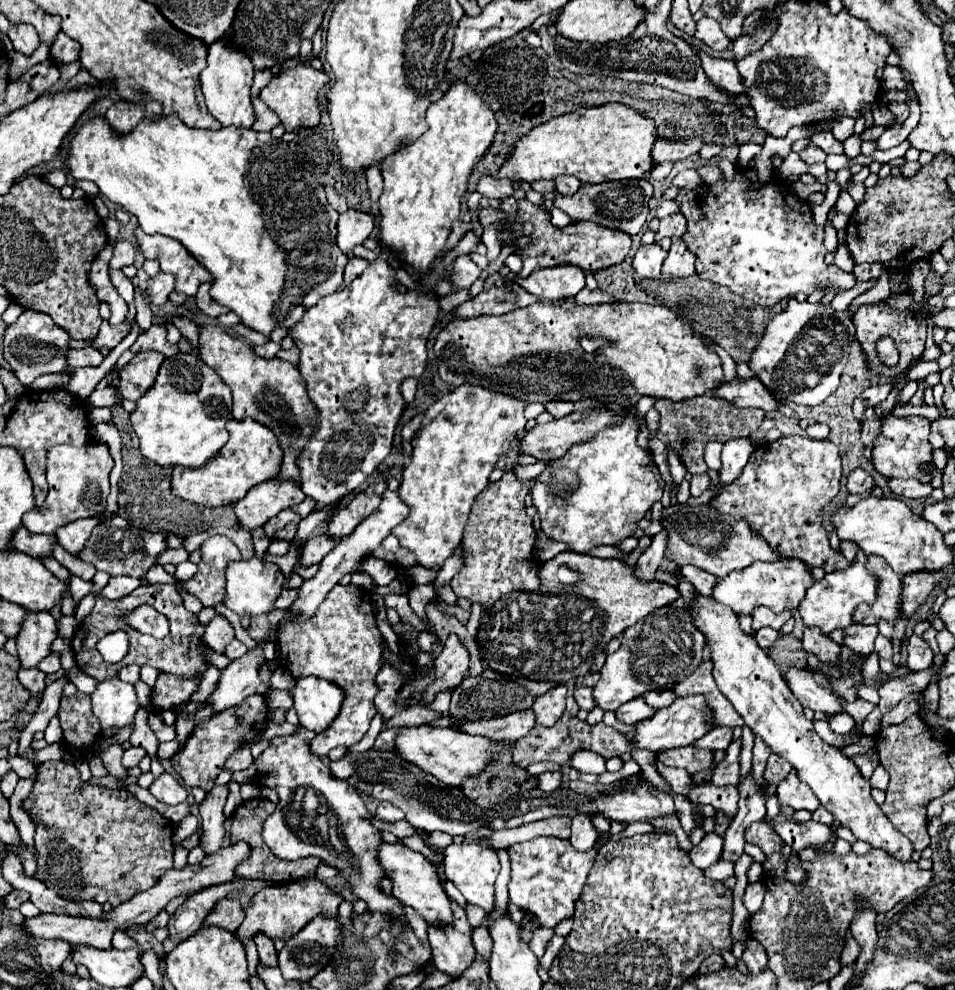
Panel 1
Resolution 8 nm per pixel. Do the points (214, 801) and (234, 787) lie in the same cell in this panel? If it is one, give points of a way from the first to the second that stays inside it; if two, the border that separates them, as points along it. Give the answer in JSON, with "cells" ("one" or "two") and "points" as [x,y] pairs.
{"cells":"two","points":[[227,818],[225,817],[223,810],[229,794],[228,785]]}

